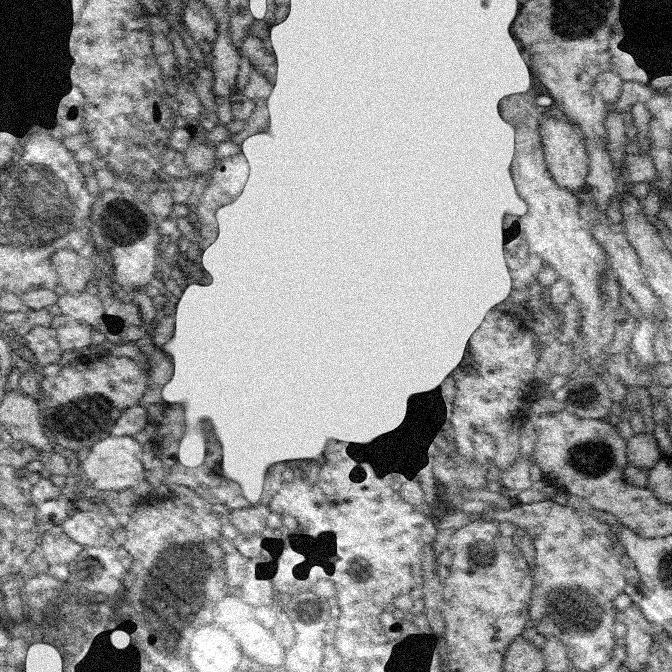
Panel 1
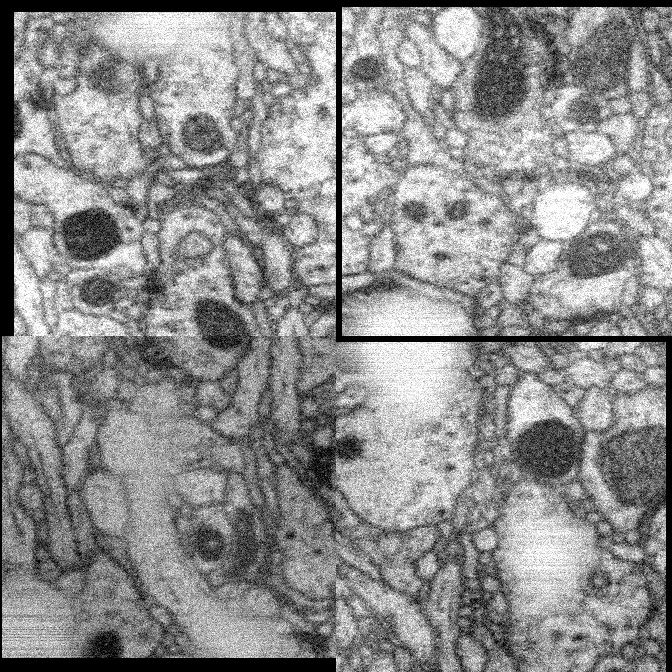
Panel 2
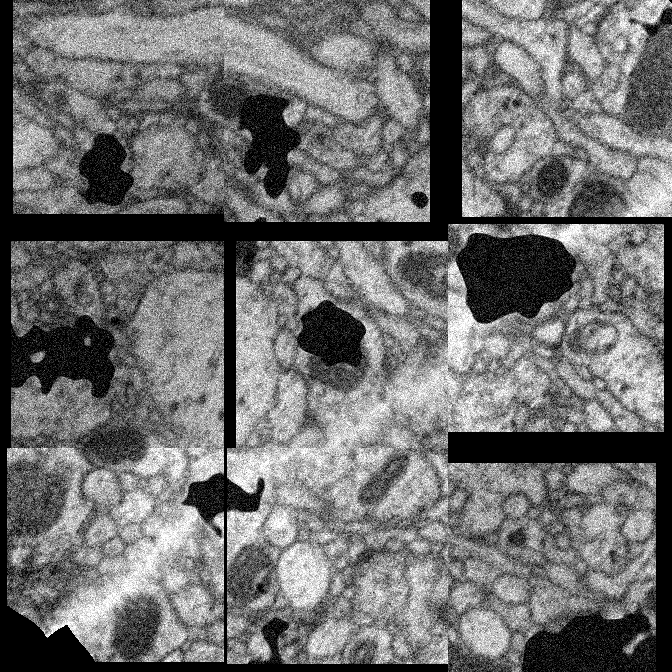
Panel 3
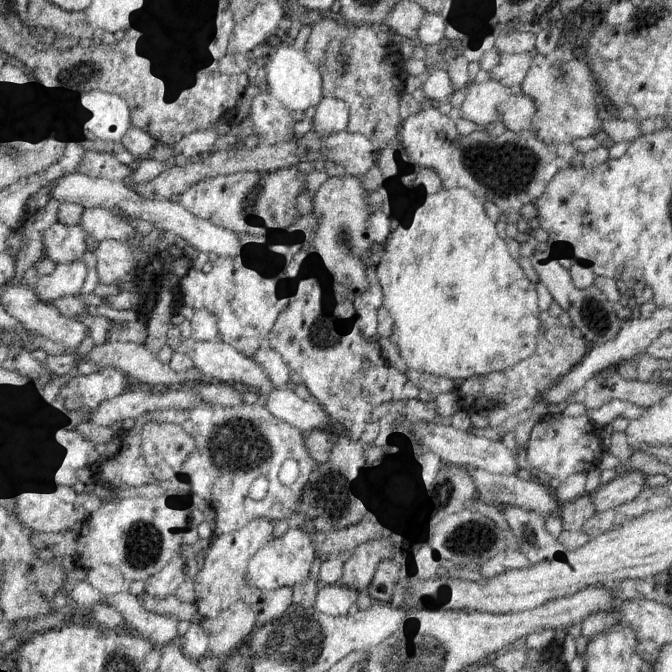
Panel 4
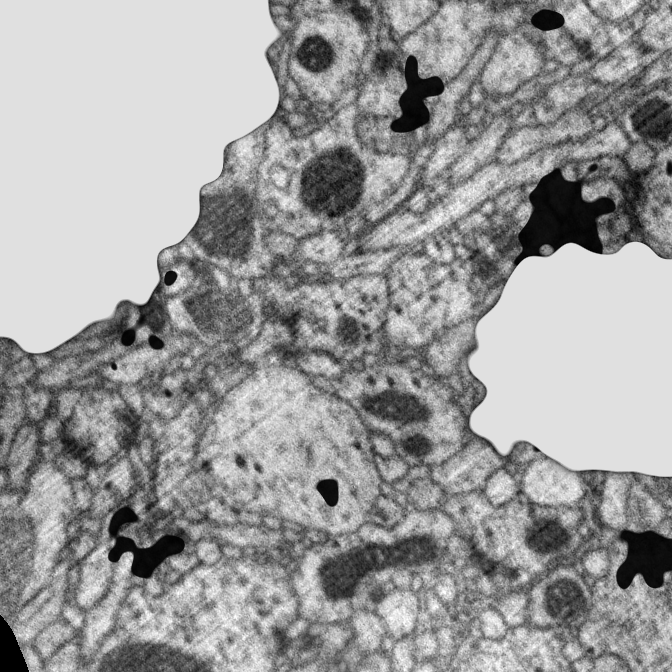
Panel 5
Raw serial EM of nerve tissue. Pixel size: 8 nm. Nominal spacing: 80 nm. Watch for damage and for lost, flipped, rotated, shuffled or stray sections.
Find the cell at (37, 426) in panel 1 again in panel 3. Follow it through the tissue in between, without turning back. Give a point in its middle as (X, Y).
(195, 606)

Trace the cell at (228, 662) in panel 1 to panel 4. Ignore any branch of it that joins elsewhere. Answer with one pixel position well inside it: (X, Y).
(106, 115)

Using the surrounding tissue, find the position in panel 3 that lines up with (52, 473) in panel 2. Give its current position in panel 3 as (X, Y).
(382, 26)

